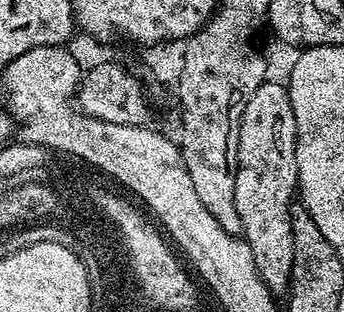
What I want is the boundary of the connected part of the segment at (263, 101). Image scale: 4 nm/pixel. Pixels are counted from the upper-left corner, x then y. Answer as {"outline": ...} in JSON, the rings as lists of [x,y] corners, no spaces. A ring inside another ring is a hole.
{"outline":[[[267,79],[252,95],[252,99],[248,99],[238,124],[238,166],[234,194],[236,195],[236,211],[240,211],[242,237],[250,244],[252,259],[256,259],[256,271],[260,279],[266,284],[268,291],[275,295],[285,294],[290,286],[293,261],[290,216],[297,187],[296,119],[292,115],[290,95],[285,84],[277,85],[273,79]]]}

